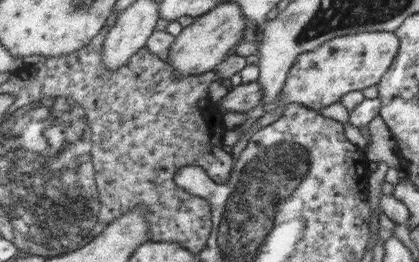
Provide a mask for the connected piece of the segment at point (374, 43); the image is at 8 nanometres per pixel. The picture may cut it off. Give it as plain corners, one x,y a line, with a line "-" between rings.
364,31
350,35
342,35
324,42
314,50
301,53
288,71
279,94
277,108
273,112
265,112
248,127
248,131
256,132
272,123
286,105
298,103
308,110
318,112
328,107
350,90
361,91
369,85
381,84
386,71
399,49
399,38
389,31

